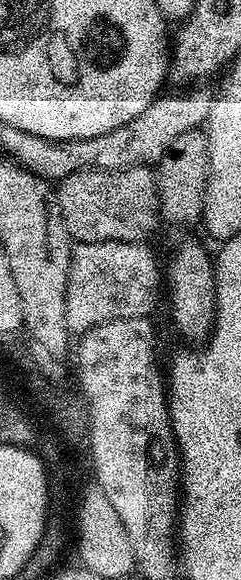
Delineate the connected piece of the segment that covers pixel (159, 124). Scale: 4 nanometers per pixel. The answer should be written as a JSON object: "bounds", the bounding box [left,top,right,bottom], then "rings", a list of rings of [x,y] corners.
{"bounds":[23,86,213,182],"rings":[[[191,86],[186,90],[171,90],[175,92],[161,94],[142,114],[137,114],[133,122],[125,122],[125,126],[117,126],[117,130],[109,130],[109,134],[97,134],[97,138],[54,140],[27,132],[27,164],[23,168],[43,180],[58,182],[69,178],[69,174],[87,172],[90,168],[121,170],[157,166],[165,150],[173,146],[173,141],[180,134],[185,134],[185,130],[190,128],[203,128],[206,125],[213,92],[203,87],[207,86]]]}

